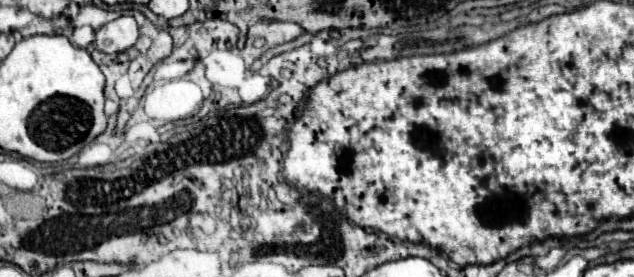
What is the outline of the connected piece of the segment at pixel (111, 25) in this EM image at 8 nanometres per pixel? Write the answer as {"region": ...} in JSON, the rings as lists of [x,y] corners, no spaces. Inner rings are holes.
{"region":[[[122,16],[104,24],[100,30],[96,30],[94,44],[98,50],[106,54],[114,54],[114,52],[124,52],[132,48],[138,36],[140,32],[138,32],[136,20],[132,16]]]}

